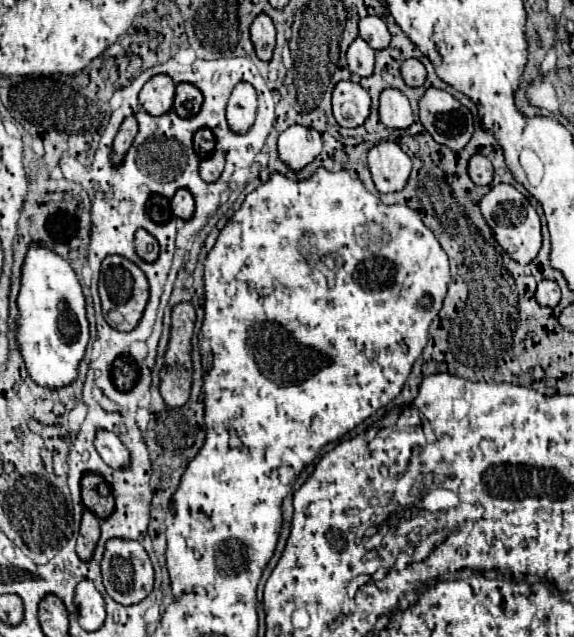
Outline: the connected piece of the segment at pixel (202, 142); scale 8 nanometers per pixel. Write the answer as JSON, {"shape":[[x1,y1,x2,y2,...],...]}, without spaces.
{"shape":[[200,129,194,135,194,149,201,158,210,155,215,149,215,137,210,129]]}

